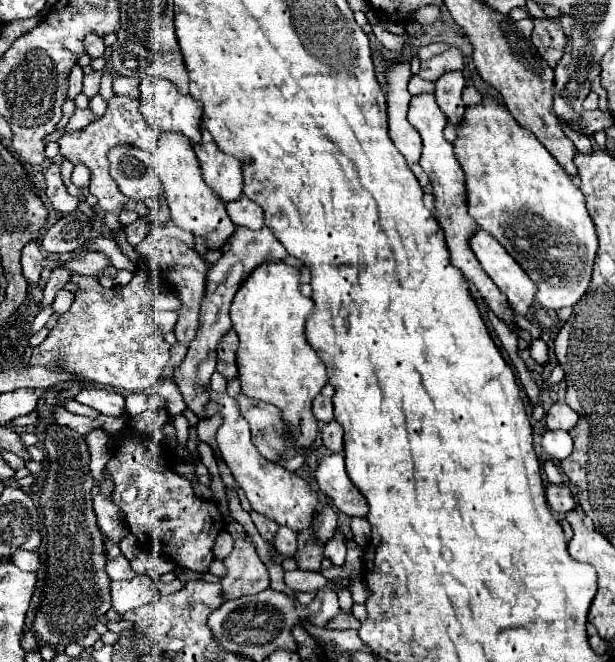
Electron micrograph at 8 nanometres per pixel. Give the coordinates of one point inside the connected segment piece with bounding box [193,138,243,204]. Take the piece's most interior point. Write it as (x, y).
(223, 175)

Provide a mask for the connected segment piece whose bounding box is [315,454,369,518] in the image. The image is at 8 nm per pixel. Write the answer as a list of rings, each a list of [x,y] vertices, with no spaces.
[[[331,454],[331,456],[323,458],[315,470],[315,478],[317,478],[319,488],[331,498],[333,506],[341,514],[345,514],[349,518],[367,516],[369,506],[367,506],[363,494],[349,480],[349,476],[345,472],[343,454]]]

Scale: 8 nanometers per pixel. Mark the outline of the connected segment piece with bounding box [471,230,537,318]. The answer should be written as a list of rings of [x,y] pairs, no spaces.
[[[479,230],[471,238],[471,250],[475,252],[487,276],[509,298],[515,314],[531,318],[537,286],[521,270],[521,266],[517,266],[517,262],[513,262],[513,258],[505,254],[505,248],[495,238],[489,238],[489,234],[485,234],[483,230]]]

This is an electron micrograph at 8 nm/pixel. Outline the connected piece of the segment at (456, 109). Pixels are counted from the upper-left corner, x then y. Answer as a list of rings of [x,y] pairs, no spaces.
[[[453,72],[453,74],[443,74],[441,80],[435,82],[435,100],[439,104],[439,108],[443,110],[443,114],[447,116],[447,120],[457,126],[463,118],[463,110],[465,104],[461,100],[461,90],[465,86],[465,80],[461,76],[461,72]]]

